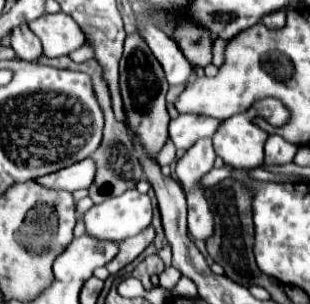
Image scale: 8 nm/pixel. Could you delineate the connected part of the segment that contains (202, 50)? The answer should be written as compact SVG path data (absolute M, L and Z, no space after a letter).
M185 20L179 26L175 26L173 32L181 52L193 66L203 68L211 64L211 36L207 34L207 30L199 30L199 26Z

